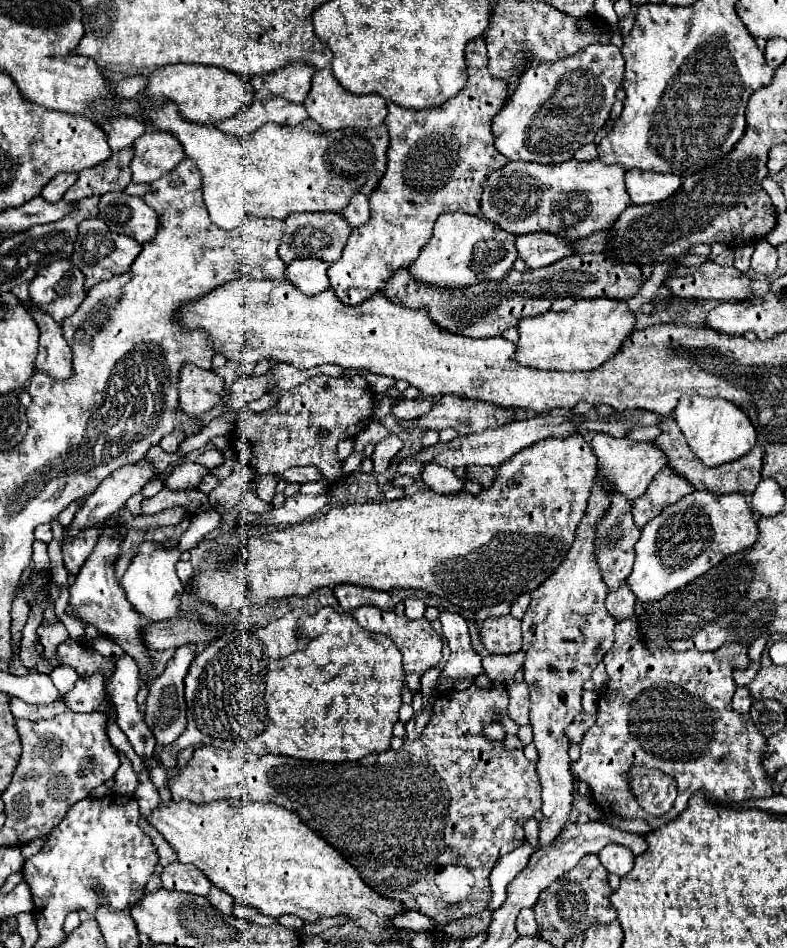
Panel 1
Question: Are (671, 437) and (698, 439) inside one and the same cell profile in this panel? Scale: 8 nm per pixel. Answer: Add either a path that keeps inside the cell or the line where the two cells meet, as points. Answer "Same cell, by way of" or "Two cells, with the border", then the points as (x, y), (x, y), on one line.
Two cells, with the border (672, 416), (677, 422), (679, 429), (683, 432), (693, 453), (707, 467), (718, 467), (723, 465), (723, 463), (736, 461), (747, 455), (757, 443)

